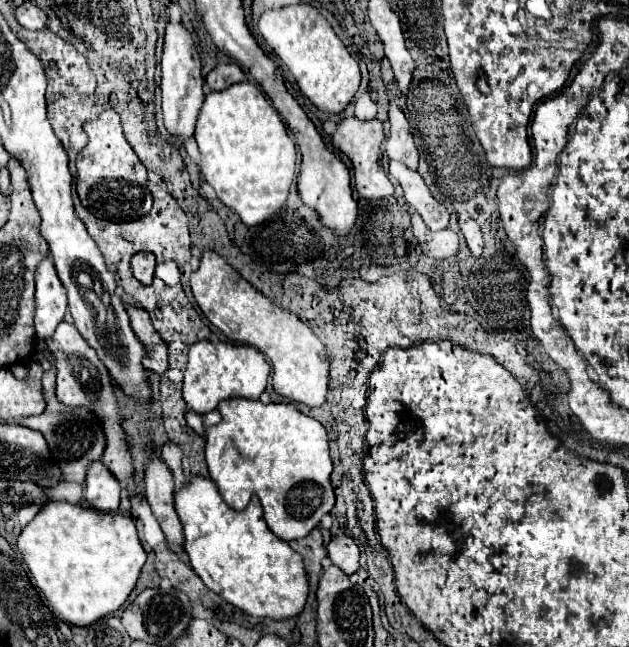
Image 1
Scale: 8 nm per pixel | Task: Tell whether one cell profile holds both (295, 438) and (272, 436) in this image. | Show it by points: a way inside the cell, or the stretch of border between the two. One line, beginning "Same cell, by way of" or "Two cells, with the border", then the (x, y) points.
Same cell, by way of (283, 432)

